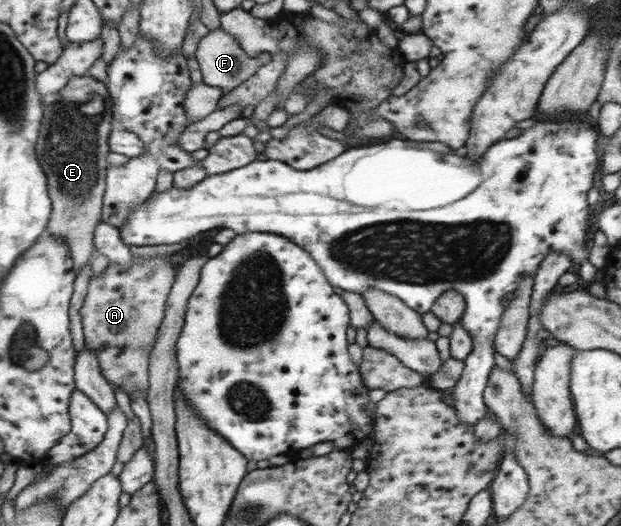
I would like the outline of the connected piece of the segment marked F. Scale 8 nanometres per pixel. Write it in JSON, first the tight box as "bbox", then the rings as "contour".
{"bbox":[196,27,269,95],"contour":[[[222,27],[215,30],[209,30],[208,34],[203,36],[198,43],[196,57],[199,63],[199,70],[202,72],[203,83],[213,87],[220,88],[223,95],[231,92],[236,86],[246,81],[256,68],[269,62],[269,54],[250,57],[239,45],[237,39],[229,33],[226,33]]]}

